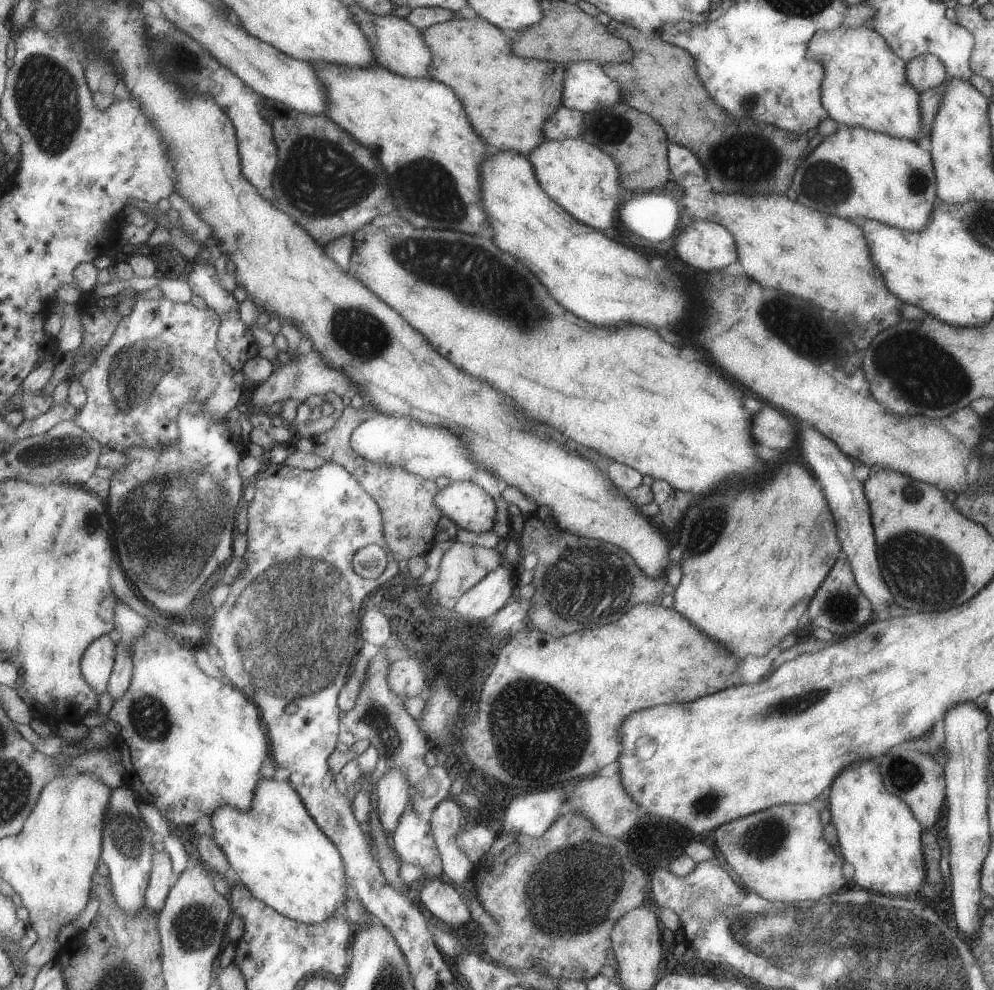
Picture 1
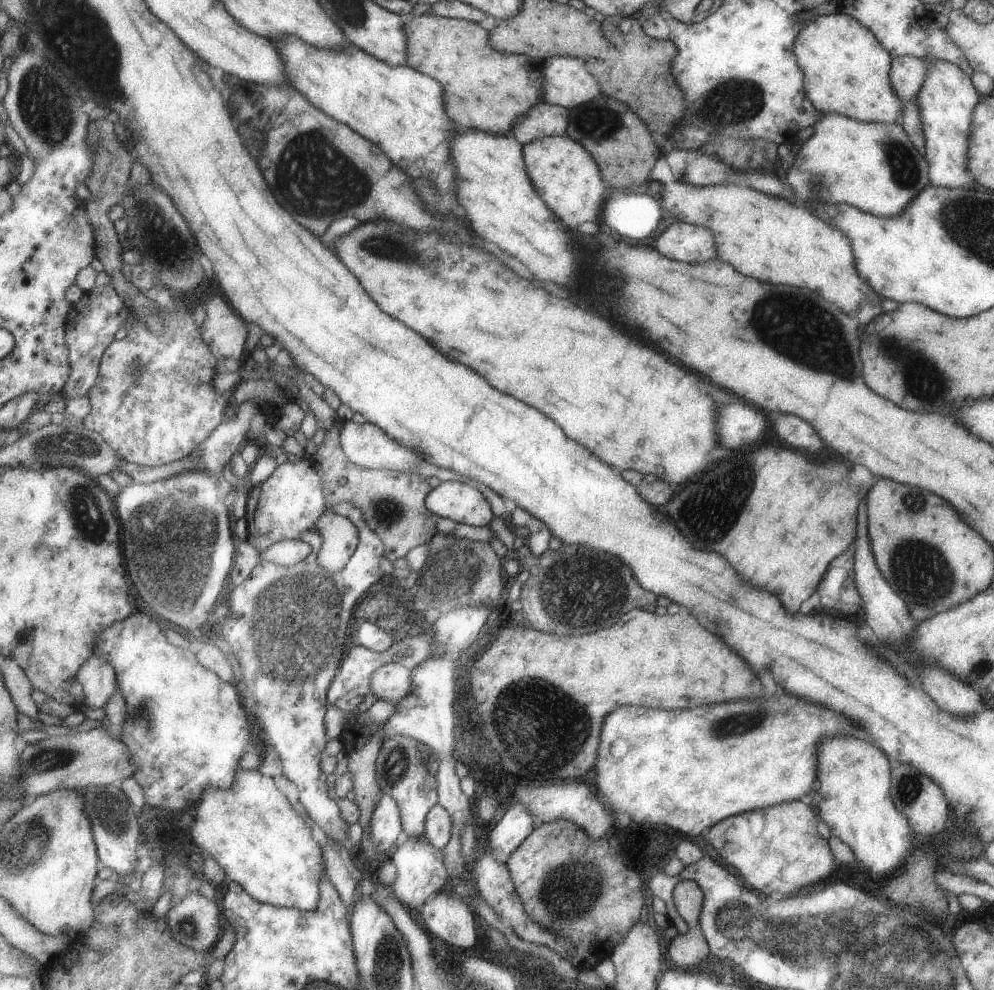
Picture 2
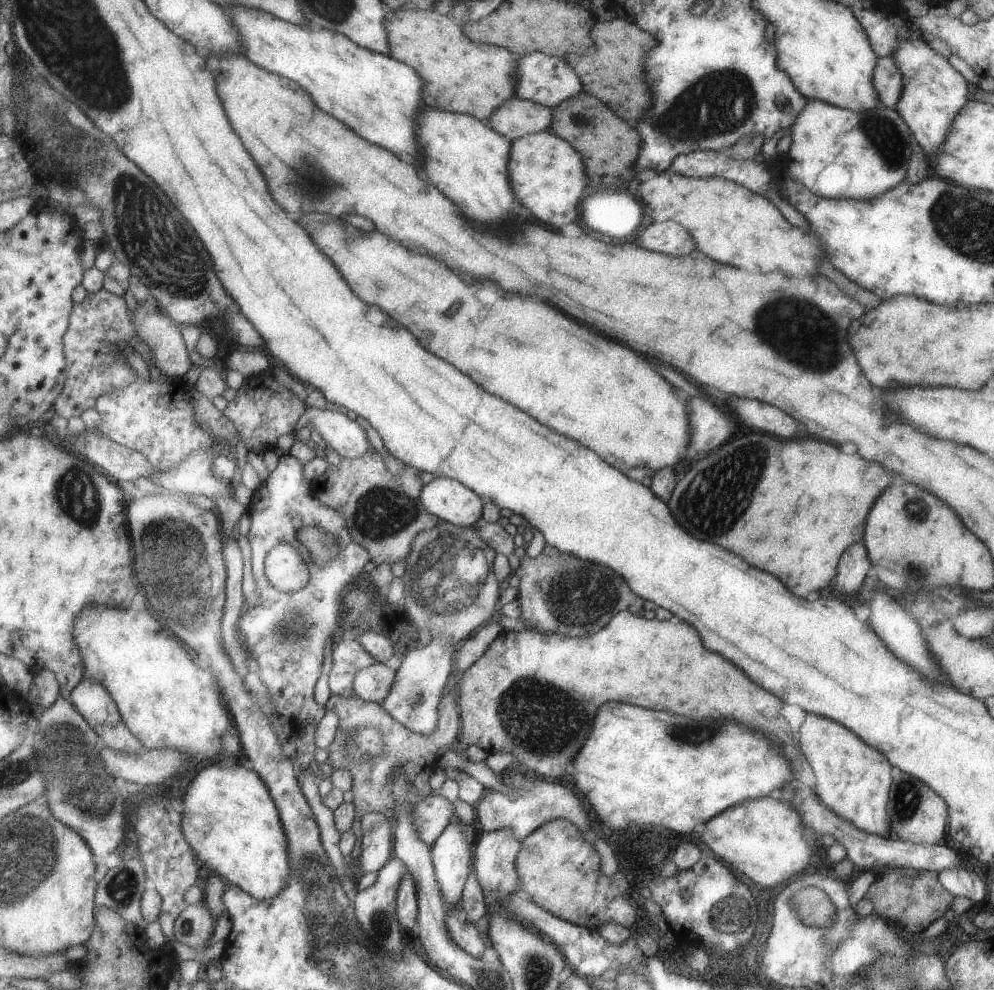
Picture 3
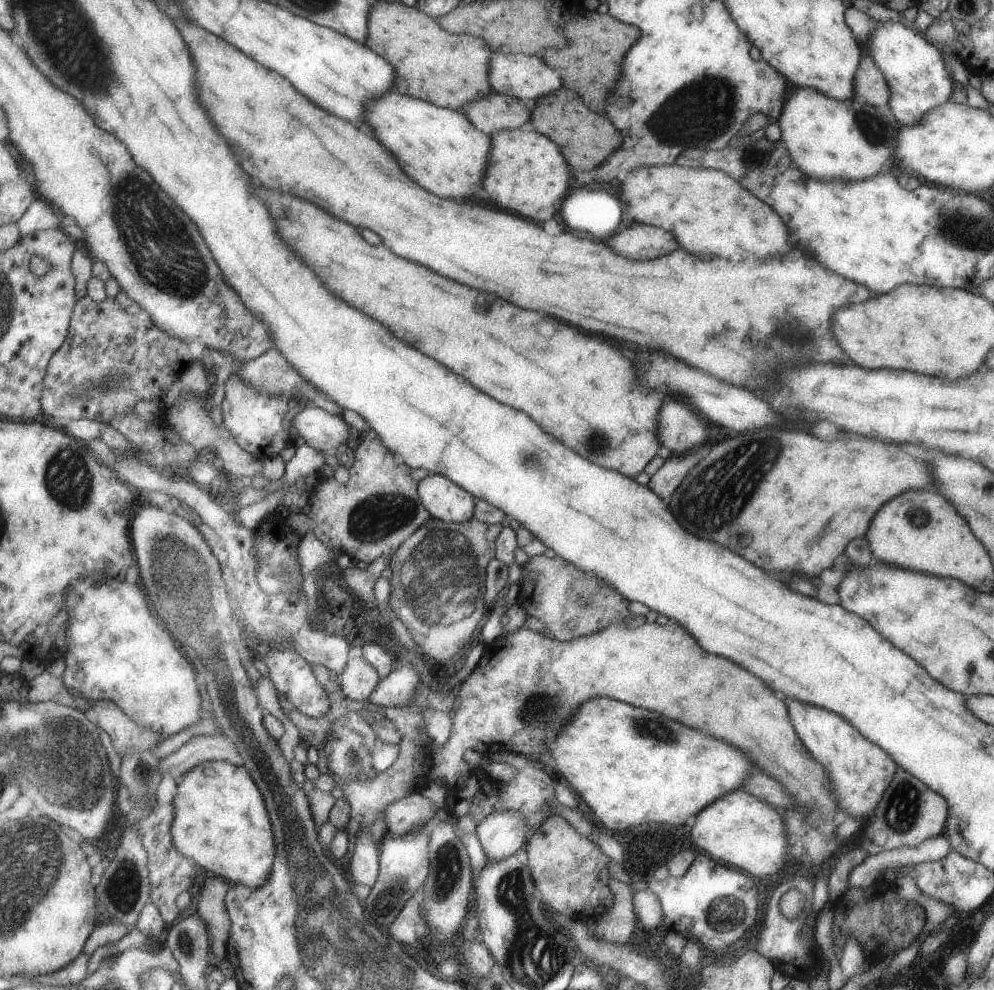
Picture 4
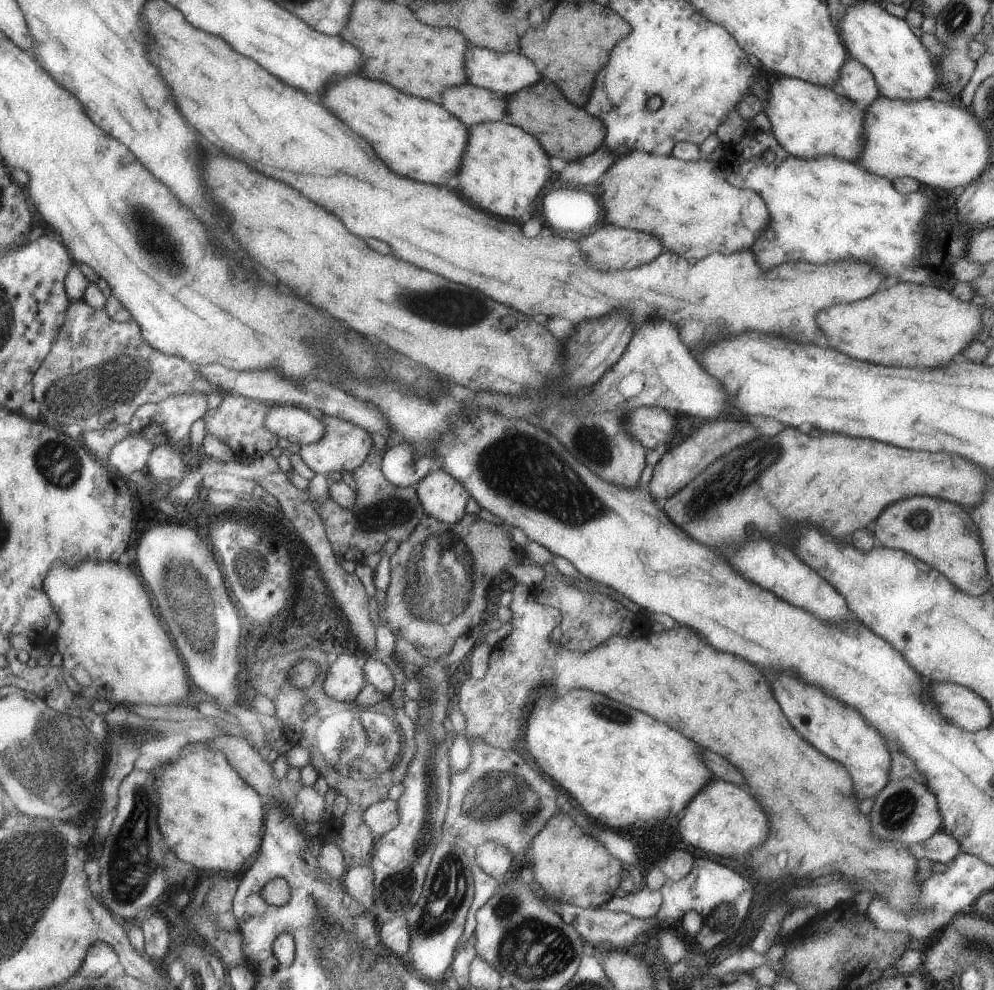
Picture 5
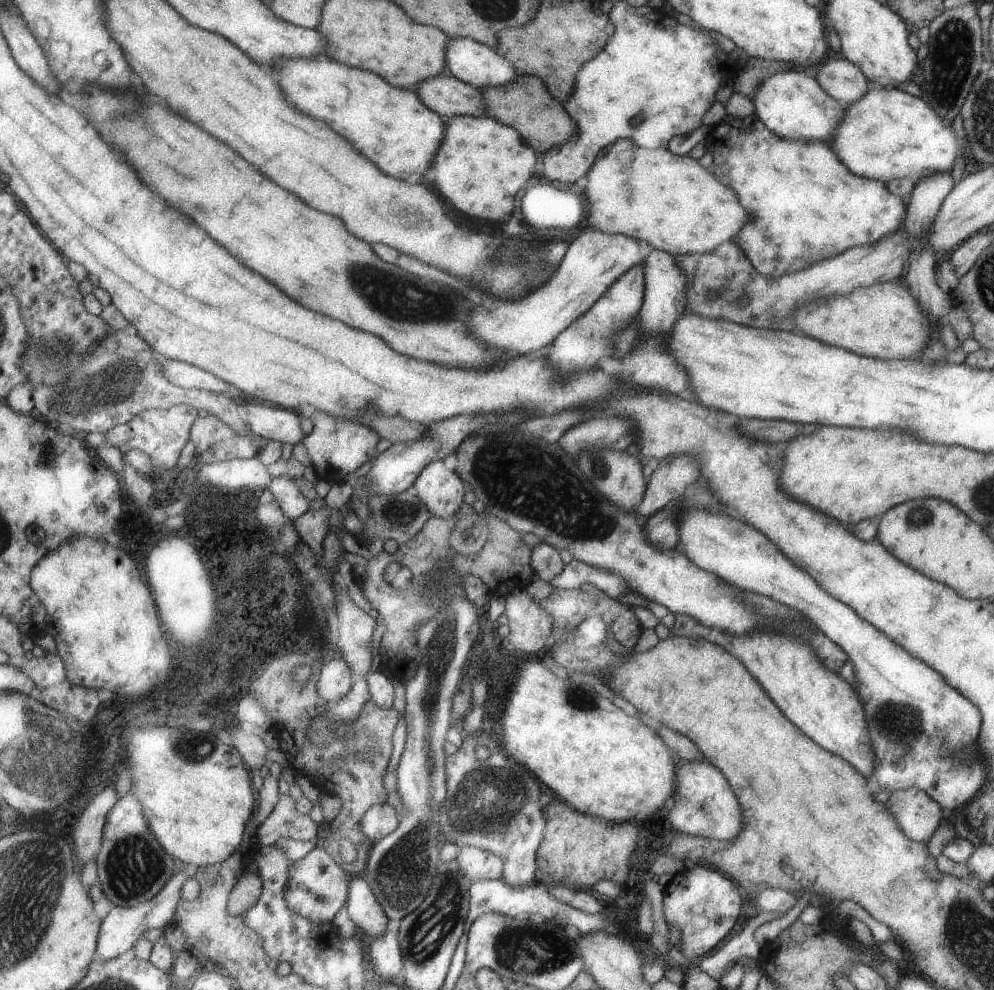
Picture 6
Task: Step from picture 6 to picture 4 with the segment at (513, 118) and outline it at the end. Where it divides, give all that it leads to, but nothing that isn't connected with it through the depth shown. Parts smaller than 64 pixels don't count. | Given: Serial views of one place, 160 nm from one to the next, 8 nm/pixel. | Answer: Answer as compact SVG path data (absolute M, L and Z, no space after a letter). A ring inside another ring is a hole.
M566 86L531 104L531 112L529 127L556 142L573 169L591 171L621 145L621 134L614 123L605 114L600 115L585 106L579 93Z

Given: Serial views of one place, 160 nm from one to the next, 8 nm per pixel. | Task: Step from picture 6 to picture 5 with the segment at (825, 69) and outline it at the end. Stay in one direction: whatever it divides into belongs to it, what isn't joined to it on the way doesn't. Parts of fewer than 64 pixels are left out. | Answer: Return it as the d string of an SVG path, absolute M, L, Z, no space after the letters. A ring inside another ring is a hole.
M850 57L839 67L836 82L841 94L862 109L879 96L873 75L859 61Z

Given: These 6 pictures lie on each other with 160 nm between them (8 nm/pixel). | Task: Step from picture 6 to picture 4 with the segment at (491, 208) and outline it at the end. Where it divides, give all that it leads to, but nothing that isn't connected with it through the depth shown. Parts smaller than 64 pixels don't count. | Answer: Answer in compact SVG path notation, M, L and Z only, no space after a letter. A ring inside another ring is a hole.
M531 127L499 131L492 134L491 138L493 138L493 149L490 152L490 166L486 170L484 182L484 189L489 196L493 197L494 202L497 202L501 208L517 212L535 222L553 220L557 214L557 208L562 207L562 202L569 194L567 186L571 180L571 172L569 172L571 166L562 148L547 135L541 134Z

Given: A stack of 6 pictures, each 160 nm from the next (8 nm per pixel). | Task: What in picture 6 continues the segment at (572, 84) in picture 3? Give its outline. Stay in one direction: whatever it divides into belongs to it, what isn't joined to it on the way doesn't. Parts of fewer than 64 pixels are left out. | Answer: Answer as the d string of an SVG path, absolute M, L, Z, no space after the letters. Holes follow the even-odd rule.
M469 37L452 38L446 48L447 74L476 86L506 85L521 75L497 49Z

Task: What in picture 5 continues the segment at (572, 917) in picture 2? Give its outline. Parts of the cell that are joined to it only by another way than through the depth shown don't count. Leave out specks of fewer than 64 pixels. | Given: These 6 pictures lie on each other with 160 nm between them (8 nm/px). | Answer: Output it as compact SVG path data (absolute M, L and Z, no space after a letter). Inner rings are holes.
M559 811L534 838L530 865L535 874L535 880L545 890L547 896L590 909L598 908L599 905L605 904L615 896L615 888L619 886L619 876L621 876L621 870L624 869L618 857L612 855L598 839L580 829L574 816L565 811Z

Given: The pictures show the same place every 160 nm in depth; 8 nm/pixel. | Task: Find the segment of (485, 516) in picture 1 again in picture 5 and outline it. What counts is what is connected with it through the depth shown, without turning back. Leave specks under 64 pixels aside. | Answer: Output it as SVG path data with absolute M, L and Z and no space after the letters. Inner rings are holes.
M441 464L418 483L418 495L427 514L448 523L458 523L466 516L470 490Z

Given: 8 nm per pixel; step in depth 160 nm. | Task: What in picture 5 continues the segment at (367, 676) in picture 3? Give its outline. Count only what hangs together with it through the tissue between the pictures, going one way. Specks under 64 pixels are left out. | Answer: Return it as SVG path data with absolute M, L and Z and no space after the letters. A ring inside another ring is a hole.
M338 653L337 659L327 668L326 693L338 701L355 703L356 698L369 684L364 667L357 664L358 653Z

